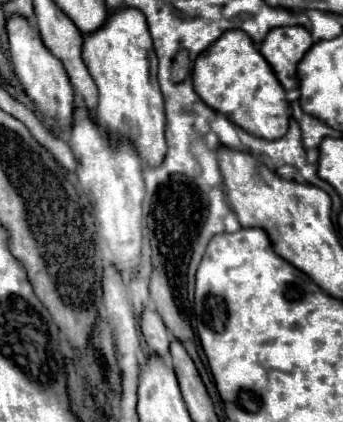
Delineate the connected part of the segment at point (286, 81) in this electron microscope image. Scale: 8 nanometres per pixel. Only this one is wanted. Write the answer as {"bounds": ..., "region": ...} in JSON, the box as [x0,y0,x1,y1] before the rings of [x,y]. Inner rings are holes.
{"bounds":[261,26,313,90],"region":[[[303,26],[273,28],[261,44],[261,54],[271,64],[285,90],[299,88],[297,64],[313,46],[311,34]]]}

